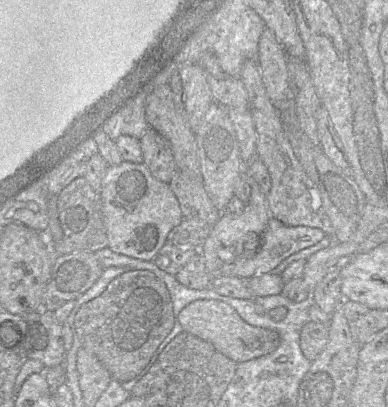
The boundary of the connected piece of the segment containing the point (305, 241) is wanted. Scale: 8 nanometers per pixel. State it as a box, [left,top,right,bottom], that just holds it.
[220,217,326,279]

